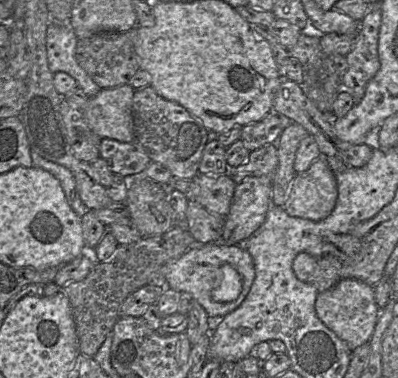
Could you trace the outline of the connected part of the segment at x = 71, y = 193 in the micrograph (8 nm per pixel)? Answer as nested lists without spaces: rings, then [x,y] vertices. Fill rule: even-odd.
[[[30,151],[30,156],[32,167],[41,168],[58,179],[67,203],[74,213],[81,218],[89,209],[79,197],[76,182],[72,173],[64,166],[45,160],[35,151]]]

